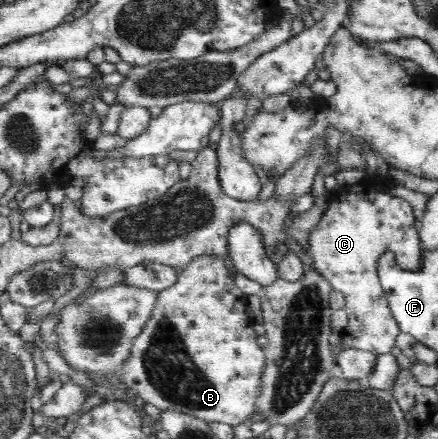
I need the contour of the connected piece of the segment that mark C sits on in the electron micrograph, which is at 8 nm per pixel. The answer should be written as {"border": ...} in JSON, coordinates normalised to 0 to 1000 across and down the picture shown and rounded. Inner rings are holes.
{"border":[[[833,401],[815,419],[760,437],[751,446],[749,476],[703,533],[715,608],[756,647],[760,663],[785,674],[785,704],[795,718],[795,740],[781,754],[779,781],[769,790],[756,788],[760,831],[751,841],[751,861],[779,856],[776,831],[767,822],[785,795],[881,806],[904,788],[906,765],[916,756],[868,647],[861,595],[870,576],[900,574],[906,599],[945,620],[961,608],[963,563],[938,467],[888,435],[863,431],[893,415],[874,401],[849,408]]]}

